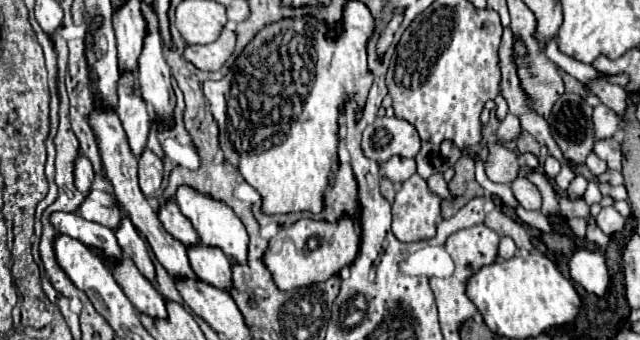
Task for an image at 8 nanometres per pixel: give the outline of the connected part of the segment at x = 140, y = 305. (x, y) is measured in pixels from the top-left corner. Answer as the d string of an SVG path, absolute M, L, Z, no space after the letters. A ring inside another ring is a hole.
M123 258L119 266L111 266L115 280L123 288L125 296L133 302L133 306L151 318L167 318L167 308L163 302L163 296L147 282L143 274L135 268L135 264L129 258Z

